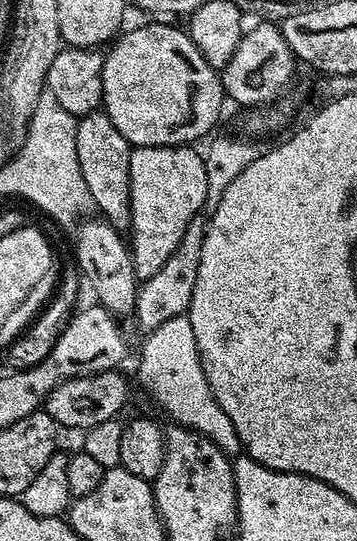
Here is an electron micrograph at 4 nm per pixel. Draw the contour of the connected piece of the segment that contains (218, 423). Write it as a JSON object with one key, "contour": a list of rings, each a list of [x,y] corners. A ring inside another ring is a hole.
{"contour":[[[183,314],[160,322],[151,332],[145,333],[142,353],[138,356],[138,380],[146,387],[146,392],[171,416],[180,428],[191,428],[204,438],[216,442],[220,450],[231,458],[243,451],[240,434],[232,426],[232,418],[224,414],[220,402],[204,378],[204,366],[200,362],[200,350],[196,350],[196,334],[192,334],[189,315]]]}

